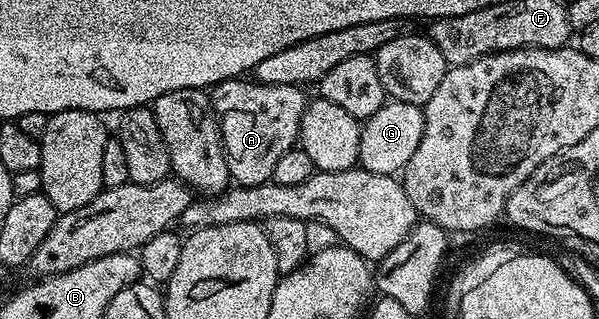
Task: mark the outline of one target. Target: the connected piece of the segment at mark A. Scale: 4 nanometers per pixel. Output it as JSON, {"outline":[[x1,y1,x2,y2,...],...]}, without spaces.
{"outline":[[231,79,213,86,210,104,222,132,228,171,237,184,267,184,280,155,298,145,300,119,308,104,302,92,297,85,260,85,253,79]]}

